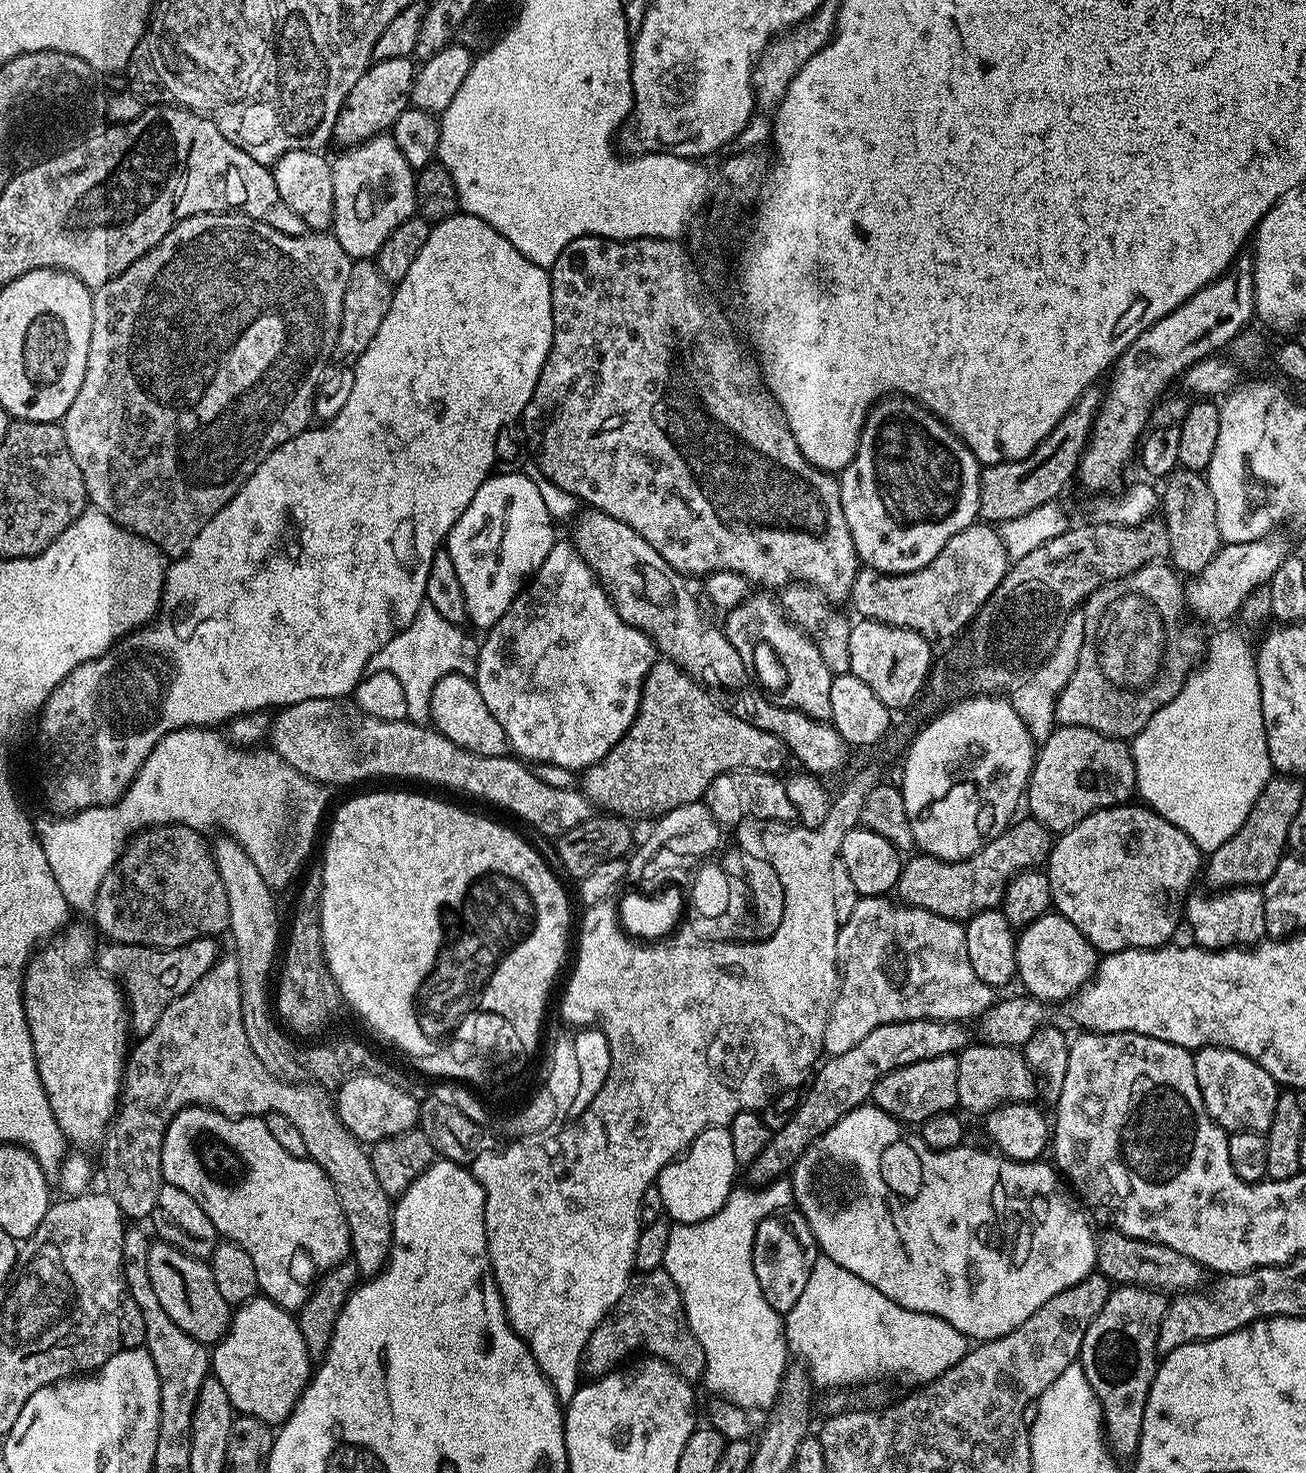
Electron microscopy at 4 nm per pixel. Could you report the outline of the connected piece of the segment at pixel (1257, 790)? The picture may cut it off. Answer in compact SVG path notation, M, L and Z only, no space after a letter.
M1220 632L1213 640L1209 639L1198 667L1186 678L1182 690L1178 690L1176 697L1166 706L1162 706L1162 710L1158 710L1158 714L1154 714L1154 718L1150 718L1150 722L1146 722L1143 730L1137 736L1132 737L1130 747L1134 770L1136 771L1136 792L1138 796L1144 799L1141 801L1147 807L1157 812L1162 818L1166 818L1166 822L1178 826L1178 830L1182 830L1182 834L1186 834L1196 843L1196 847L1200 849L1201 853L1211 854L1214 850L1218 850L1218 846L1222 846L1222 842L1234 838L1234 834L1238 834L1242 822L1246 822L1246 814L1250 814L1254 802L1258 802L1258 794L1262 794L1266 782L1272 779L1274 775L1270 754L1266 746L1266 726L1260 709L1256 654L1253 645L1248 645L1247 638L1239 636L1236 632Z

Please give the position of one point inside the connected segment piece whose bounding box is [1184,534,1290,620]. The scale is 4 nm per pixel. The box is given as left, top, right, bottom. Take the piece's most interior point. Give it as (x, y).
(1215, 593)

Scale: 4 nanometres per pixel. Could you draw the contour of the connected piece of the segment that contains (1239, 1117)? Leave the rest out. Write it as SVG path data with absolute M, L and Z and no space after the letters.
M1229 1048L1199 1049L1195 1053L1198 1086L1201 1088L1202 1102L1210 1118L1224 1131L1267 1133L1274 1122L1278 1085L1266 1074L1263 1064L1255 1064L1250 1058Z

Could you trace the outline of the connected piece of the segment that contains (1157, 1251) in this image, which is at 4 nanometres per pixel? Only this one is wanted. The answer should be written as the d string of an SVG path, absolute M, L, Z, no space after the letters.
M1115 1230L1107 1231L1101 1231L1096 1242L1096 1268L1099 1275L1113 1285L1137 1284L1154 1292L1176 1294L1199 1289L1205 1283L1206 1269L1194 1262L1194 1258L1186 1258L1186 1254L1178 1254L1178 1250L1170 1250L1165 1244L1135 1240Z

